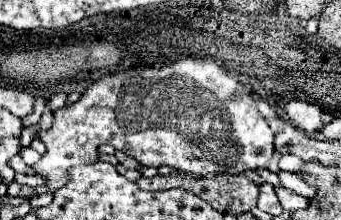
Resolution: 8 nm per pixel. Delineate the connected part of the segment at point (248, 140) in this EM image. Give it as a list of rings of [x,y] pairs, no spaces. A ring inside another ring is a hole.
[[[195,57],[161,69],[135,67],[103,75],[79,101],[53,111],[51,129],[39,131],[37,137],[47,145],[47,153],[33,165],[37,175],[47,177],[47,189],[35,189],[39,195],[63,187],[71,179],[71,167],[95,163],[101,143],[129,151],[127,155],[147,167],[169,165],[199,177],[267,167],[273,155],[273,131],[259,113],[255,95],[223,65]]]

